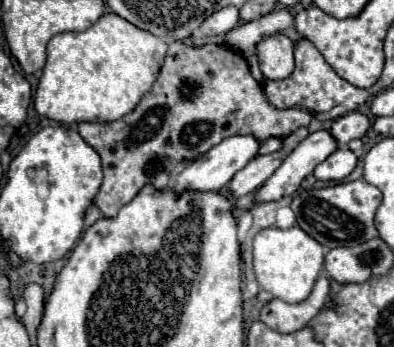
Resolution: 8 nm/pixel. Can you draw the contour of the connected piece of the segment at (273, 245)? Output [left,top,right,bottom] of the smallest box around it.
[253,227,323,303]

